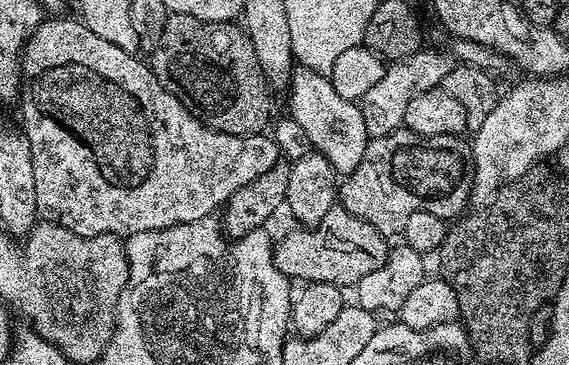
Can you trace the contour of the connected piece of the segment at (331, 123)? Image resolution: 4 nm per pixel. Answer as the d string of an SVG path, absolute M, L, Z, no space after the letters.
M304 68L292 72L287 95L287 105L291 108L288 109L289 115L305 130L305 135L309 135L309 142L317 152L329 159L336 174L348 175L354 172L365 155L369 140L362 108L356 102L341 99L326 76Z

